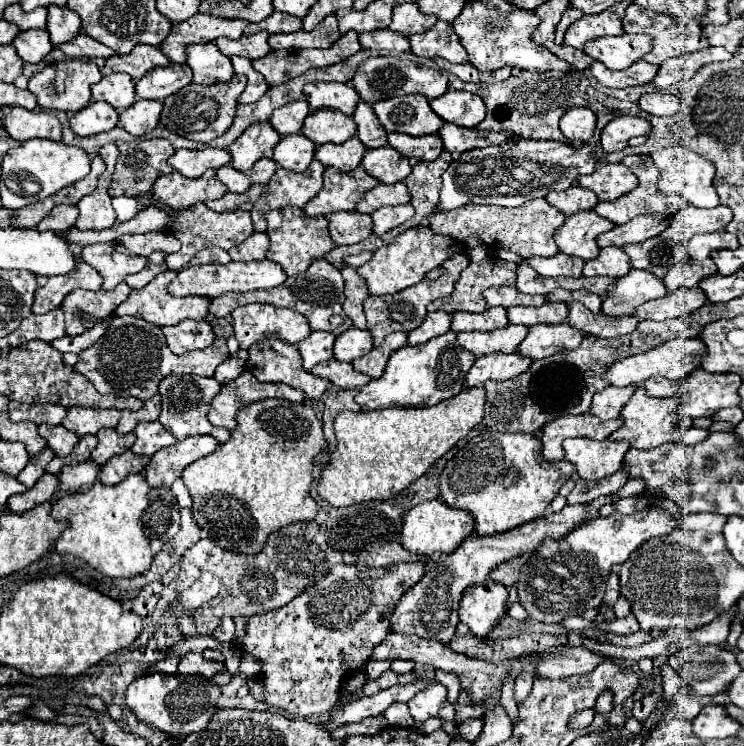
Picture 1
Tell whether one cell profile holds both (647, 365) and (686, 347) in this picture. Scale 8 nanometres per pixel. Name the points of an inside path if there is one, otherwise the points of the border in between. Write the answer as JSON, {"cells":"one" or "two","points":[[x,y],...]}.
{"cells":"one","points":[[666,364]]}

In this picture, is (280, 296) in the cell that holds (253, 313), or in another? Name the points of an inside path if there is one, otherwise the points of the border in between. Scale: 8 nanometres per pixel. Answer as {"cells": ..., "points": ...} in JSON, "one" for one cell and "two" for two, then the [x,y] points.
{"cells":"two","points":[[231,315],[238,306],[245,306],[251,303],[272,304],[275,307],[291,308],[297,313],[303,314],[308,319],[311,331]]}

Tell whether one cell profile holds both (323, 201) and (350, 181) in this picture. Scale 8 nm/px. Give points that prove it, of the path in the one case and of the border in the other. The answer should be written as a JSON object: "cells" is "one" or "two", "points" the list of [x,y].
{"cells":"one","points":[[323,200],[338,196]]}

